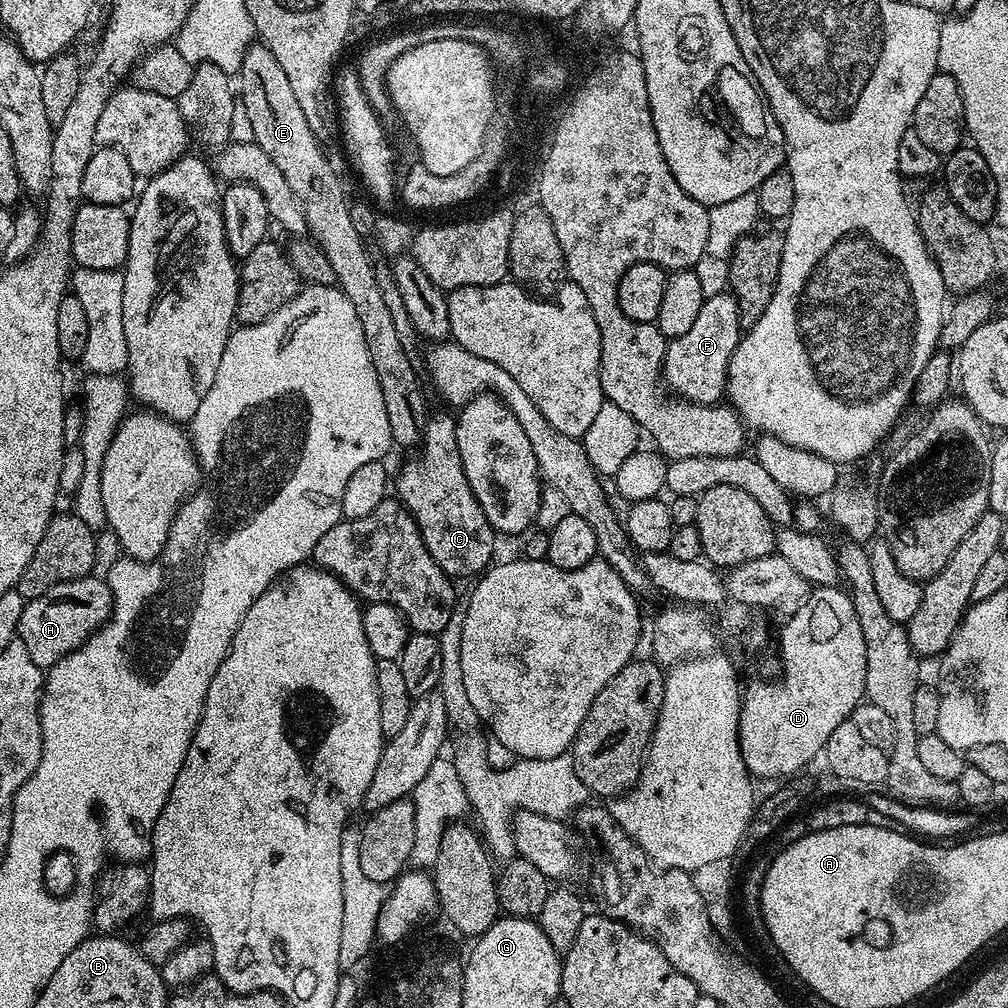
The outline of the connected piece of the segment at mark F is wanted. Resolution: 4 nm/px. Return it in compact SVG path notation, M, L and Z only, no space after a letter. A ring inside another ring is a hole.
M727 291L717 296L709 295L704 301L698 318L690 330L678 338L668 340L664 349L663 383L672 392L677 392L681 401L690 404L715 405L725 395L728 387L730 358L742 335L740 311L736 300Z

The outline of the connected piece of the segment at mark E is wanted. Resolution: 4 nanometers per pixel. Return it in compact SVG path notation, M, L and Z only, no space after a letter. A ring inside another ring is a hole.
M262 42L253 43L246 50L242 58L242 64L238 73L240 88L238 84L238 100L242 105L242 116L248 119L248 128L252 131L251 139L266 155L274 161L274 166L282 170L290 190L300 200L300 208L304 212L304 222L311 239L330 258L330 266L336 275L336 284L350 298L350 306L358 313L358 322L362 322L362 334L366 342L366 350L370 350L370 362L374 366L374 374L378 378L378 386L382 390L382 402L386 402L386 418L390 422L390 434L393 445L401 444L404 448L415 449L422 439L422 425L426 420L424 412L424 396L420 393L420 376L416 373L417 365L406 356L402 348L401 340L397 335L397 328L390 311L382 298L381 288L377 285L375 278L375 266L373 257L368 257L364 249L365 237L360 236L354 225L350 222L349 197L344 197L344 184L340 181L338 173L332 169L328 156L323 152L321 141L310 130L306 122L306 114L302 114L302 106L298 106L298 98L294 98L294 86L290 86L290 78L286 78L286 70L278 66L278 58L270 54L270 50Z

